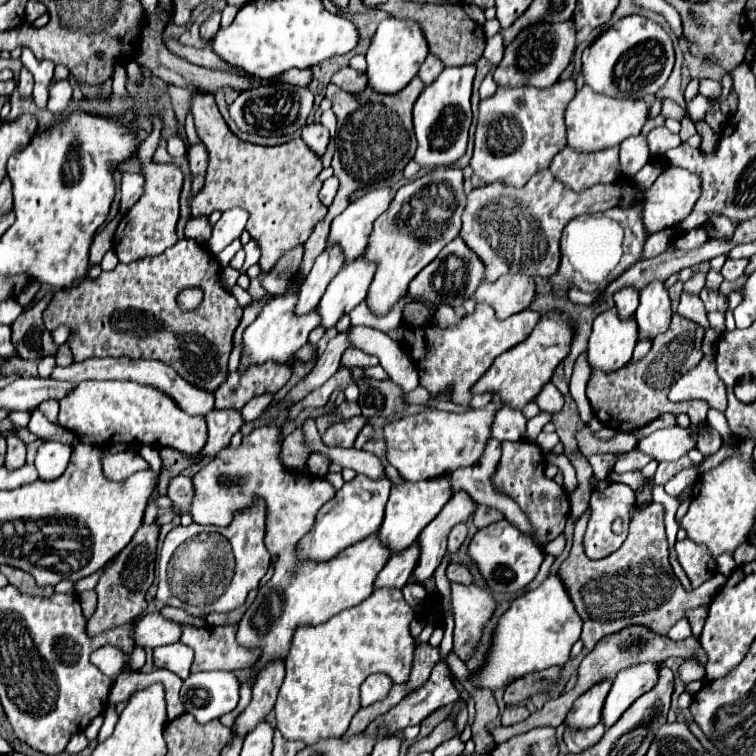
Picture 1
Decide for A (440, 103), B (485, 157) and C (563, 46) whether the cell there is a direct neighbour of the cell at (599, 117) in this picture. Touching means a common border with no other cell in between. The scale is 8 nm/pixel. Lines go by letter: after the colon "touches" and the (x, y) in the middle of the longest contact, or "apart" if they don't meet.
A: apart
B: touches (564, 117)
C: apart

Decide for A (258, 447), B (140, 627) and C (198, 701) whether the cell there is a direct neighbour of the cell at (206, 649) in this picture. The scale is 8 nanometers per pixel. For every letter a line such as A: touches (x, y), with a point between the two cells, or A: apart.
A: touches (248, 647)
B: touches (181, 632)
C: touches (213, 669)

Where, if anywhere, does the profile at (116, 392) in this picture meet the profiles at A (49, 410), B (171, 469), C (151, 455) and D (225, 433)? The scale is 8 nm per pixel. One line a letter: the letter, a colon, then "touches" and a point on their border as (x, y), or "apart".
A: touches (58, 414)
B: touches (176, 449)
C: touches (148, 444)
D: touches (207, 434)

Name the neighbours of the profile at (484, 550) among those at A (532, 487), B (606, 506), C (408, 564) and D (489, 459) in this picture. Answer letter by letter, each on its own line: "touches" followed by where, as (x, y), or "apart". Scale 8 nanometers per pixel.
A: touches (538, 541)
B: apart
C: apart
D: touches (517, 529)

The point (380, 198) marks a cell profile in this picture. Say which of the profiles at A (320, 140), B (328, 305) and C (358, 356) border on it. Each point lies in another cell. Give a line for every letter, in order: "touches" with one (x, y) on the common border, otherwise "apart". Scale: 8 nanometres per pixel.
A: apart
B: touches (355, 258)
C: apart

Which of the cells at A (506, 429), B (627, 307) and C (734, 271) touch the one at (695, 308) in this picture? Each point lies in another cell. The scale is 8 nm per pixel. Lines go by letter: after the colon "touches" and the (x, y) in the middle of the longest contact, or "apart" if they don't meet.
A: apart
B: apart
C: apart

